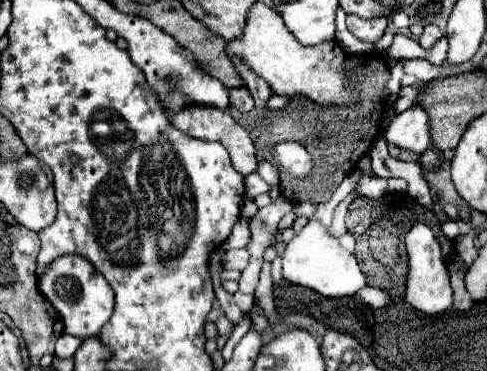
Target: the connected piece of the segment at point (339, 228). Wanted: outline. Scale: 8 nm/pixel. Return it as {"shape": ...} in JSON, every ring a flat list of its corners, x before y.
{"shape":[[350,193,344,201,340,201,338,203,338,207,336,207,336,211,334,211,334,223,332,223,332,227,330,227,330,233,334,235,334,237,340,237,340,235,344,235,346,233,346,225,344,225,344,217,346,217,346,211,348,211,348,205,356,199,358,195,356,193]]}

